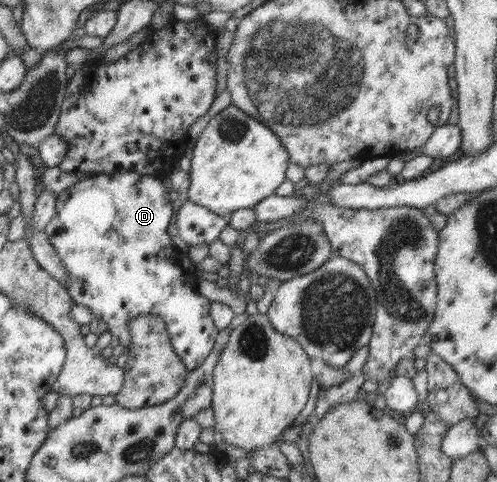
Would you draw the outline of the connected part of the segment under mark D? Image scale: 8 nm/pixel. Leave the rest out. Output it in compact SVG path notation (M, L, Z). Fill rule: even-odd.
M117 172L117 174L97 173L92 177L85 177L83 180L78 180L73 186L63 189L56 196L56 211L57 214L49 221L45 227L44 233L47 235L52 247L58 252L61 262L66 270L66 284L63 286L72 296L72 299L77 304L82 304L91 310L93 318L103 321L108 326L108 331L119 338L119 342L126 348L130 346L129 322L142 315L154 315L161 318L161 321L166 324L167 332L169 333L171 346L174 348L175 354L183 361L187 370L192 371L194 368L201 366L207 355L212 351L213 344L219 329L214 325L210 316L210 302L207 298L200 295L197 291L199 272L195 263L187 258L181 260L181 253L177 253L177 247L167 234L167 226L171 224L173 213L177 209L177 205L169 199L169 192L163 186L163 180L155 175L139 175L135 172Z

